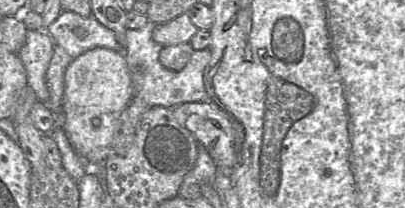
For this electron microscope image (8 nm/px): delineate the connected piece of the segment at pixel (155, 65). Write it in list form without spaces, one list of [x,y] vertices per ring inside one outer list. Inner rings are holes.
[[[149,21],[142,28],[139,28],[139,29],[129,29],[129,28],[127,28],[126,32],[125,32],[125,38],[126,38],[125,58],[126,58],[126,62],[127,62],[130,74],[131,74],[133,86],[134,86],[133,99],[137,97],[138,99],[141,99],[144,103],[146,103],[150,106],[161,105],[161,106],[164,106],[164,107],[172,107],[172,106],[182,104],[182,103],[187,103],[187,102],[209,101],[208,94],[207,94],[207,91],[206,91],[206,88],[205,88],[205,85],[204,85],[204,71],[205,71],[208,63],[211,60],[211,51],[210,51],[210,49],[194,50],[192,55],[191,55],[190,60],[188,61],[187,65],[183,69],[181,69],[180,71],[169,70],[161,64],[160,59],[159,59],[159,54],[160,54],[160,51],[161,51],[163,46],[161,44],[157,43],[156,41],[154,41],[153,38],[152,38],[152,32],[153,32],[153,29],[154,29],[156,24],[161,24],[161,23],[153,23],[153,22]]]

